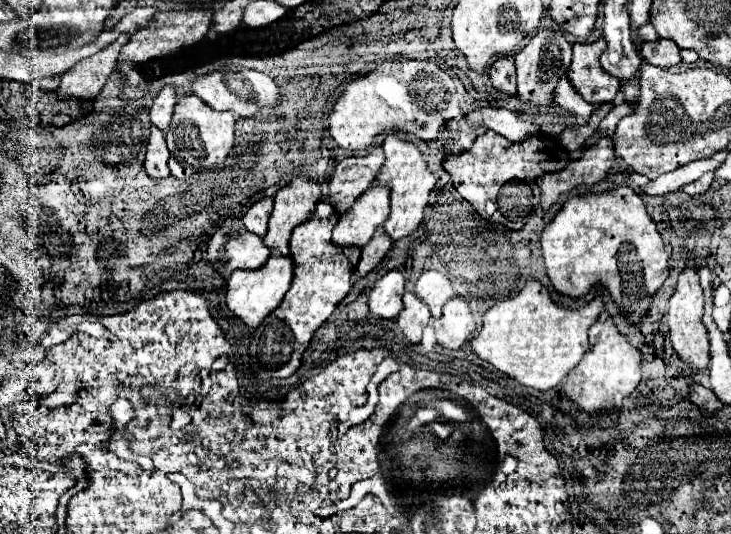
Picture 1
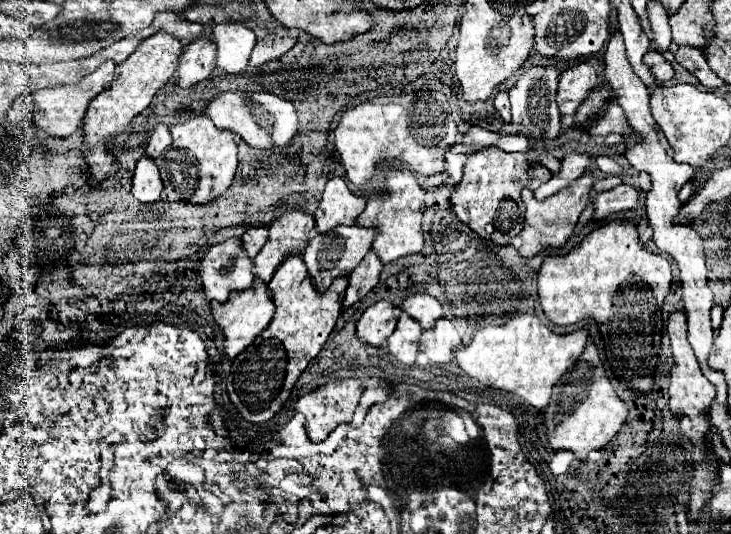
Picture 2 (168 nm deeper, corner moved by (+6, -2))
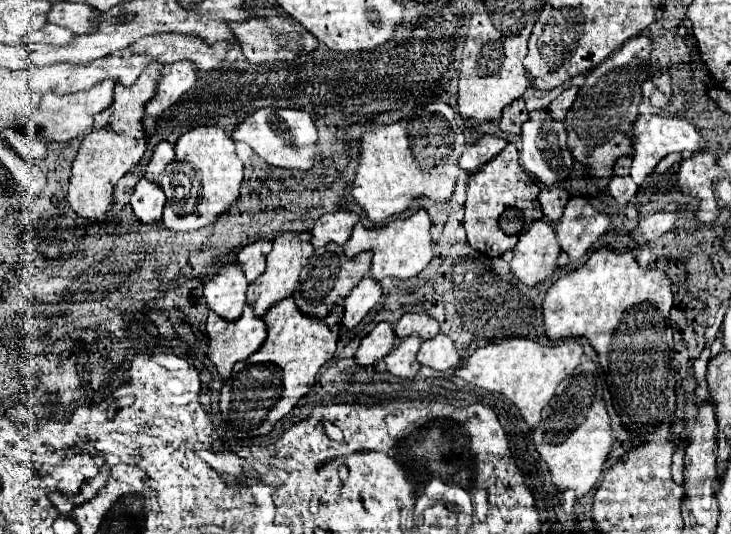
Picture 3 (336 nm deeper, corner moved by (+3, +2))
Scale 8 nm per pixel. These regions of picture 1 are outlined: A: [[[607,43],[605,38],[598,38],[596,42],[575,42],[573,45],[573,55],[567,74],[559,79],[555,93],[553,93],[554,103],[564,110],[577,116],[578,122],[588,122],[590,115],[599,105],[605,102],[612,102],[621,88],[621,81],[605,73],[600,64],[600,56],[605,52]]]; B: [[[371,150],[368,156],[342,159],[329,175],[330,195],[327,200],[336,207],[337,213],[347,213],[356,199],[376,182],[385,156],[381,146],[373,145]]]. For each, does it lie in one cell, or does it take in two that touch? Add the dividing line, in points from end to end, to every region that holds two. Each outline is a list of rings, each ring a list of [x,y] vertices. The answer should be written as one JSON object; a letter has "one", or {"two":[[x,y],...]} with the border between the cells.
{"A":{"two":[[567,74],[572,87],[586,101],[598,105]]},"B":"one"}

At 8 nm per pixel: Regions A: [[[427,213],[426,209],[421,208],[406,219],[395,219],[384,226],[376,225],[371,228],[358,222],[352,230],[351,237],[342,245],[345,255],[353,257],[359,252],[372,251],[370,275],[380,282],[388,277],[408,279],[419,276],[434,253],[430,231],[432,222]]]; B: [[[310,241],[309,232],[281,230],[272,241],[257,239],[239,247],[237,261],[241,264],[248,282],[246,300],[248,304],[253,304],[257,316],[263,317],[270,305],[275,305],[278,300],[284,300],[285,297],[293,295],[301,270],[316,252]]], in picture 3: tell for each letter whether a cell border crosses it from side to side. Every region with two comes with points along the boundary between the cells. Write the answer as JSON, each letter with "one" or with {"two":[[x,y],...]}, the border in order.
{"A":"one","B":{"two":[[272,241],[271,248],[265,256],[264,269],[248,283]]}}

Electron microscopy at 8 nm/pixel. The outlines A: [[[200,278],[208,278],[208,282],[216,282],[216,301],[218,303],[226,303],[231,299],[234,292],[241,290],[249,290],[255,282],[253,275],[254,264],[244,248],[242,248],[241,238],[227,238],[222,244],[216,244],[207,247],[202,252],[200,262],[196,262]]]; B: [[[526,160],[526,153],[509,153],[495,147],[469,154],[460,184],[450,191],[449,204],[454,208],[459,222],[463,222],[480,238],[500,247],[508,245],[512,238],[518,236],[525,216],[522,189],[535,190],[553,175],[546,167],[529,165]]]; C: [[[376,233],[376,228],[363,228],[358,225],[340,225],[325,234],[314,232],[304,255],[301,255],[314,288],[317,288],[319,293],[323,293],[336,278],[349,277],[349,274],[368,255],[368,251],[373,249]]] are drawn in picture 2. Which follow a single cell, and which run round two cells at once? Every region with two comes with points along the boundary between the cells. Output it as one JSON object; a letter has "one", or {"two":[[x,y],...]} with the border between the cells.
{"A":"one","B":"one","C":"one"}

